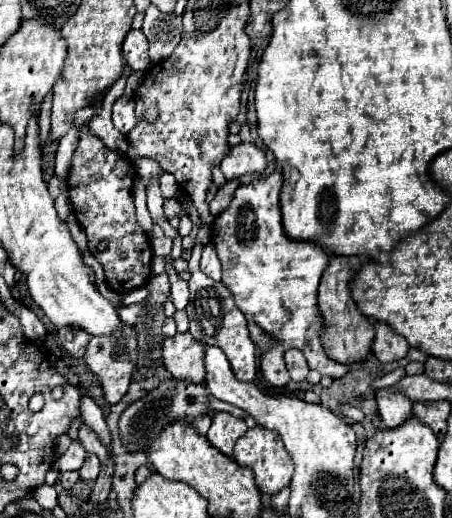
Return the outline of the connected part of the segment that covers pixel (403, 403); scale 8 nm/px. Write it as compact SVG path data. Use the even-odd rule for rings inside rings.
M385 387L377 391L377 407L385 429L399 427L403 425L403 421L407 421L413 415L411 401L405 399L403 393L397 393L393 387Z

